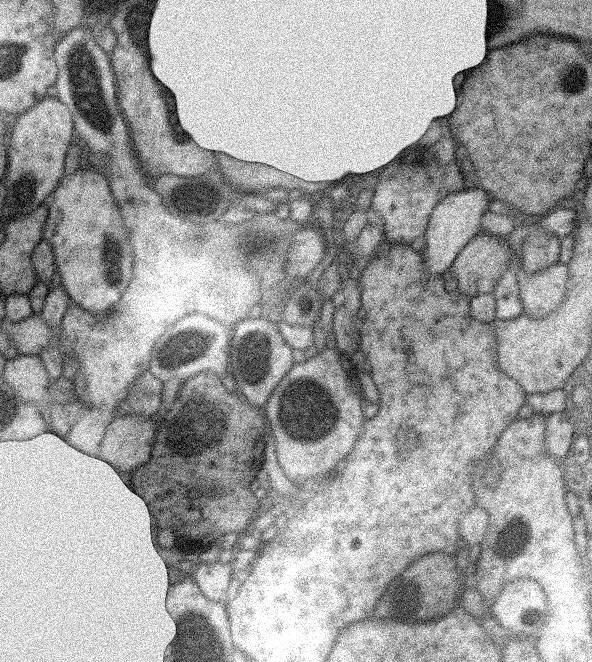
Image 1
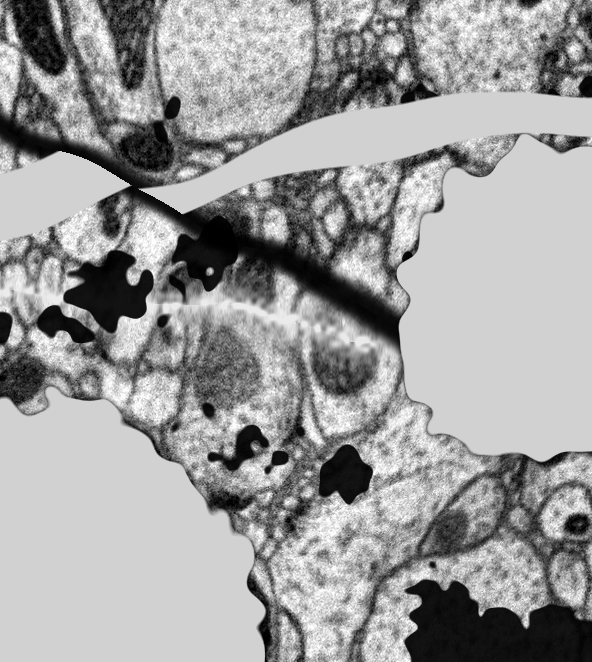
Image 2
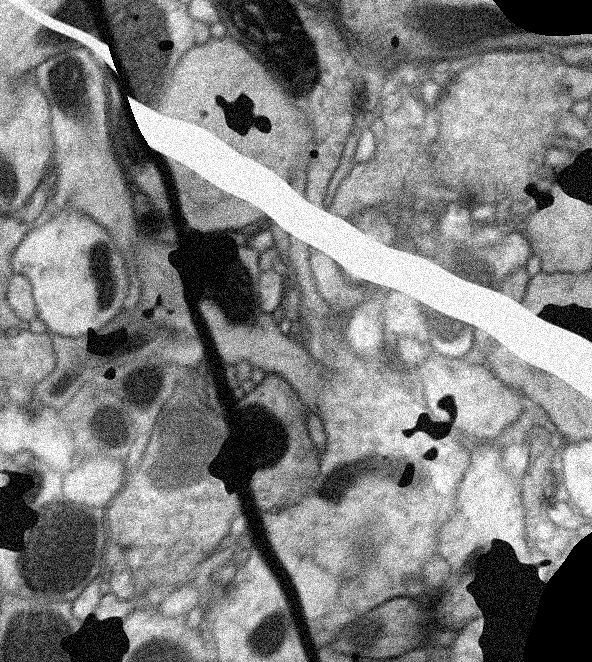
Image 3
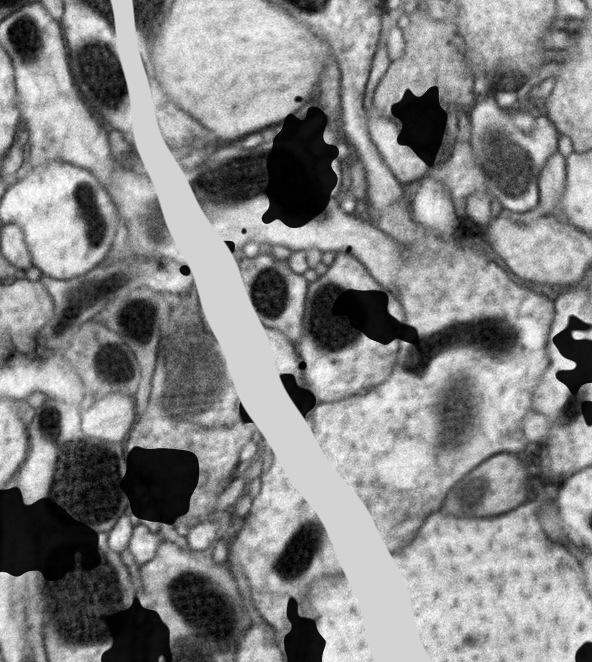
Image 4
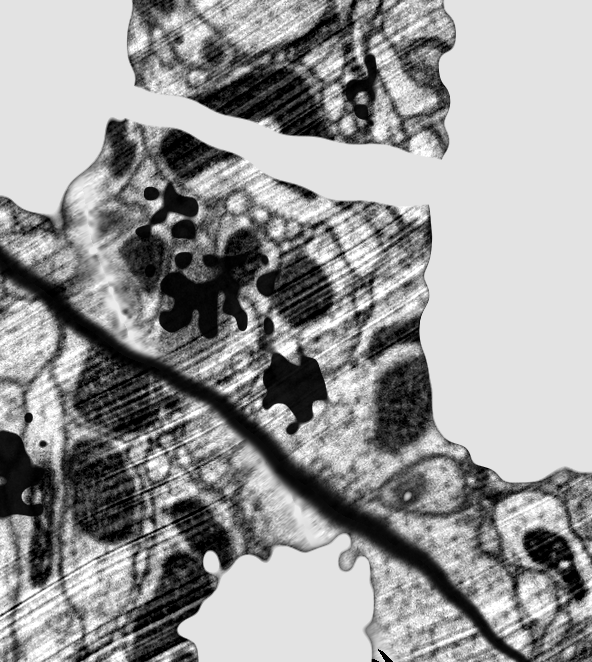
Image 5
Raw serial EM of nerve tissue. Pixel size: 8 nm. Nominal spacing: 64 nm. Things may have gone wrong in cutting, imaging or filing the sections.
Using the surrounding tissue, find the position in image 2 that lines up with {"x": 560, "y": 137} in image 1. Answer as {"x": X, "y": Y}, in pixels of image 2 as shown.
{"x": 516, "y": 52}

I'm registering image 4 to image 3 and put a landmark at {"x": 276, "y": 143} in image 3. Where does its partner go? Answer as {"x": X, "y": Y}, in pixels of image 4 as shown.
{"x": 295, "y": 62}

